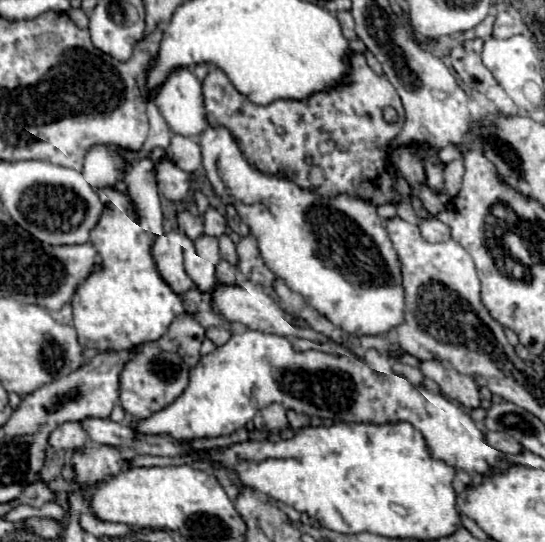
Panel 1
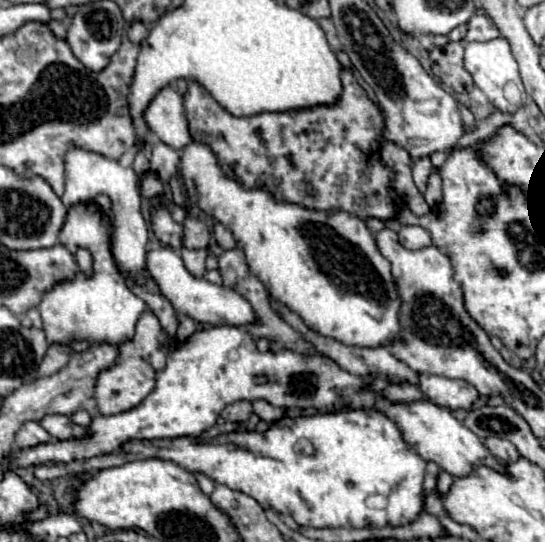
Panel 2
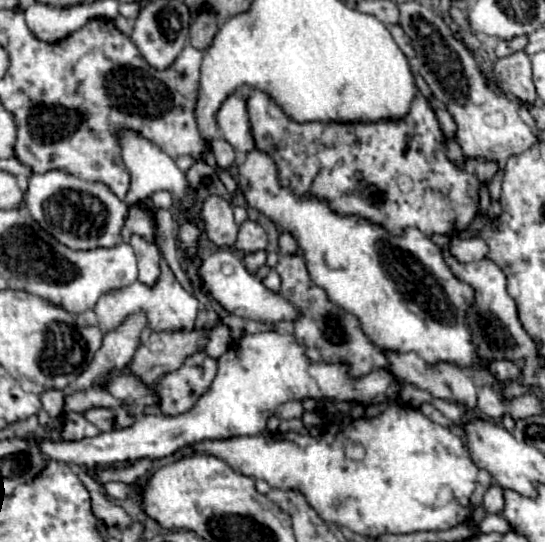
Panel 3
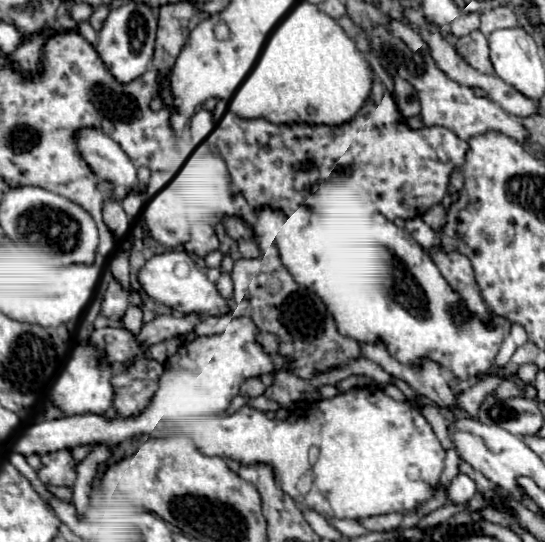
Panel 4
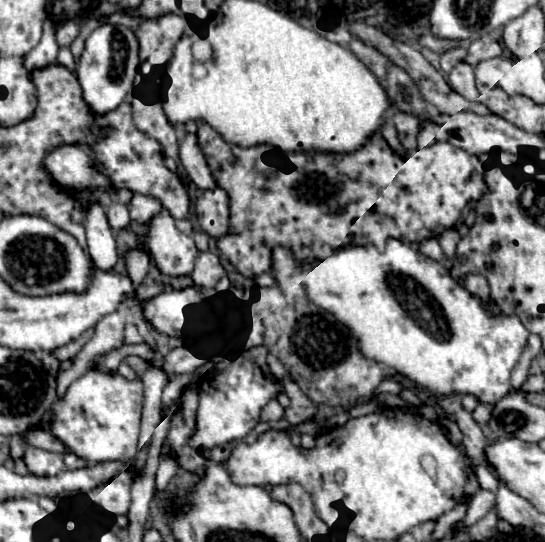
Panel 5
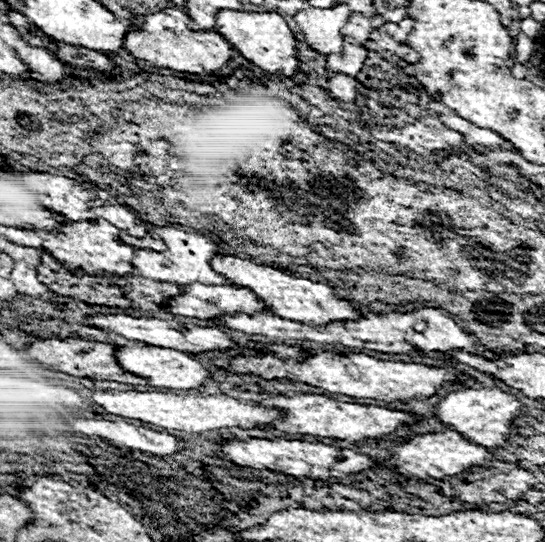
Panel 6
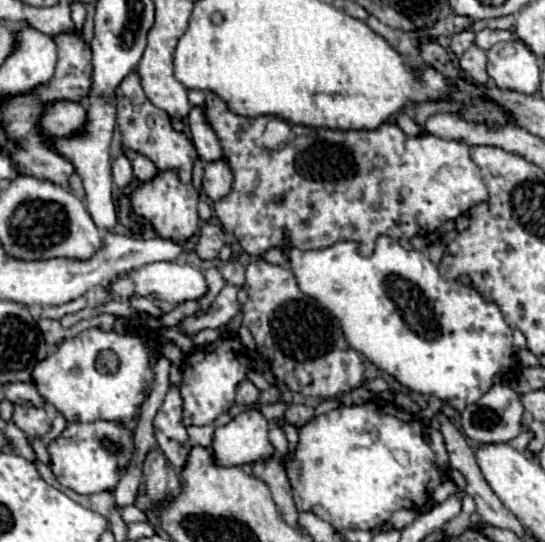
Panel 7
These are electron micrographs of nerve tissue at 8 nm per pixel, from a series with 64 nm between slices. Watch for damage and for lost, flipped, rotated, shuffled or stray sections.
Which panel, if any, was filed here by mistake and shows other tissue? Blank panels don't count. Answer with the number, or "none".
6

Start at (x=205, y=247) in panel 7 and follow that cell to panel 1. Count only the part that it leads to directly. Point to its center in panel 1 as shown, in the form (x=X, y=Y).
(x=216, y=222)

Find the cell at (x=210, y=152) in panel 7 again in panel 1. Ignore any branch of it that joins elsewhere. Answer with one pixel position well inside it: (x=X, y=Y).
(x=181, y=100)

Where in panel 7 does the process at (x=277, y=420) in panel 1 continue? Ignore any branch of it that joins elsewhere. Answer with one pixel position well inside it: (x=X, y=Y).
(x=248, y=394)

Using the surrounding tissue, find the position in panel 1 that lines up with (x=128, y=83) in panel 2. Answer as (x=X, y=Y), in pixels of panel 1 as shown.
(x=148, y=72)

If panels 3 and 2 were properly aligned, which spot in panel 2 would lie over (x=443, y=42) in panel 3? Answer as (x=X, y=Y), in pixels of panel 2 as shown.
(x=377, y=34)

